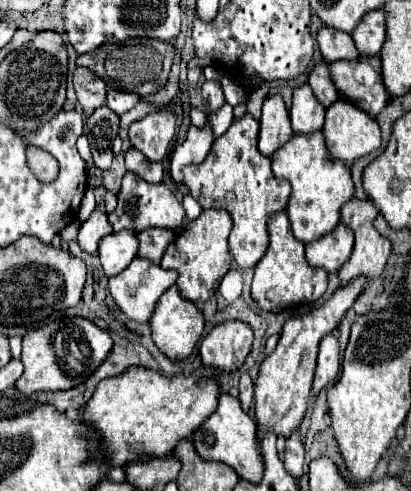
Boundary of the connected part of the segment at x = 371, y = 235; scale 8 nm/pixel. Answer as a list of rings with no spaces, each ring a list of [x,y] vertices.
[[[349,200],[343,208],[341,208],[341,222],[345,222],[355,236],[355,248],[351,258],[341,266],[339,270],[339,284],[347,286],[351,280],[365,276],[367,282],[373,282],[373,278],[379,278],[385,270],[387,258],[391,254],[391,242],[387,238],[383,238],[375,228],[373,228],[373,220],[377,218],[377,208],[373,206],[373,202],[369,200]]]

